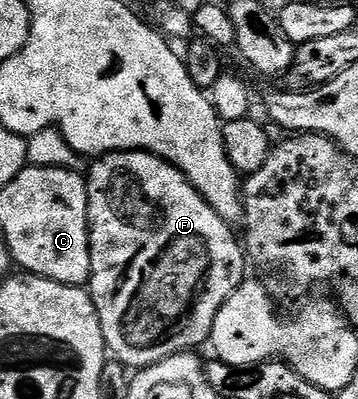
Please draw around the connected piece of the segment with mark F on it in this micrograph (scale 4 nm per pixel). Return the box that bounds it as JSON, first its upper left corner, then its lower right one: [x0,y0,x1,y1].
[86,150,246,370]

